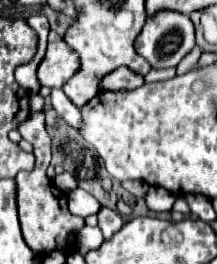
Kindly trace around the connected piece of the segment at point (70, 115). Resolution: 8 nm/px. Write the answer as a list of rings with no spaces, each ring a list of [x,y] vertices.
[[[52,88],[50,100],[52,100],[54,110],[60,114],[60,118],[62,118],[66,124],[70,124],[72,128],[80,130],[80,124],[82,124],[82,112],[66,98],[66,94],[64,94],[62,90],[58,90],[58,88]]]

